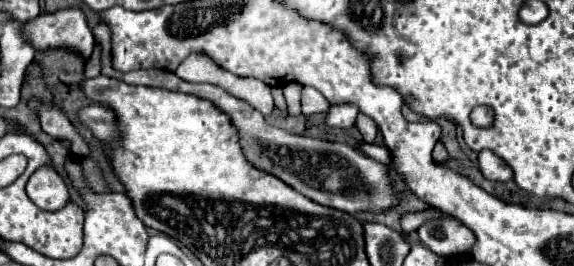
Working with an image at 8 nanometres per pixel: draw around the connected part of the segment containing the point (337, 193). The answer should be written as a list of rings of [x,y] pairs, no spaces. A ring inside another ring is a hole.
[[[98,23],[92,27],[94,39],[100,43],[100,63],[102,63],[102,75],[120,79],[128,85],[146,85],[146,87],[162,87],[168,91],[180,91],[180,93],[192,93],[196,97],[204,97],[206,101],[214,103],[222,113],[226,113],[232,121],[232,125],[238,131],[238,143],[242,147],[244,157],[258,167],[260,171],[266,171],[296,191],[304,193],[312,201],[334,207],[346,213],[356,213],[356,211],[386,211],[396,203],[396,193],[388,181],[386,167],[364,153],[352,149],[350,145],[344,143],[330,143],[322,139],[312,139],[312,137],[298,137],[290,135],[284,129],[270,127],[266,125],[264,117],[250,107],[246,101],[240,101],[226,93],[220,87],[214,85],[194,85],[178,79],[172,71],[164,69],[148,69],[148,71],[132,71],[132,73],[118,73],[110,65],[110,33],[106,25]]]

